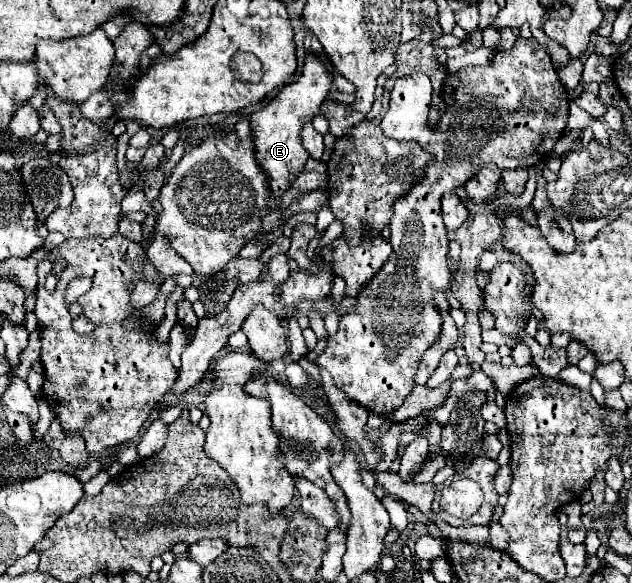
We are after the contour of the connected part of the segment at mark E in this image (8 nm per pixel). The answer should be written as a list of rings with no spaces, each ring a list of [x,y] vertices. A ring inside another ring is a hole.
[[[306,54],[300,80],[296,80],[296,84],[284,86],[270,104],[266,104],[260,112],[250,114],[256,162],[266,172],[270,194],[276,200],[282,198],[282,194],[292,188],[292,182],[304,170],[308,152],[304,152],[304,146],[300,144],[300,130],[304,128],[306,122],[312,122],[312,118],[320,114],[320,106],[328,98],[330,86],[332,86],[332,76],[330,72],[326,72],[326,64],[320,60],[320,56]]]

